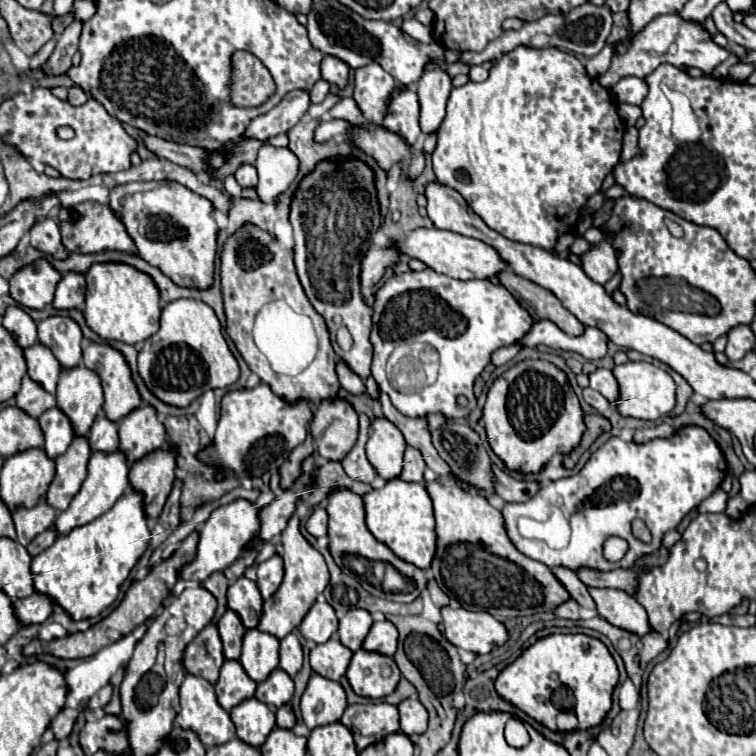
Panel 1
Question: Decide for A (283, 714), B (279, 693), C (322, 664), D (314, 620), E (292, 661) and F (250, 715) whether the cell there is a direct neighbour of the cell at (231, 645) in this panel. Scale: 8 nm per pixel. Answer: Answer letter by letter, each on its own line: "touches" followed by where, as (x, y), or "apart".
A: apart
B: apart
C: apart
D: apart
E: apart
F: apart

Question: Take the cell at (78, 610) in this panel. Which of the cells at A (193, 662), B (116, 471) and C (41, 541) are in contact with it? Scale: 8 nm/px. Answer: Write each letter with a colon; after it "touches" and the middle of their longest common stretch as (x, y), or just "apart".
A: apart
B: touches (97, 516)
C: touches (46, 547)

